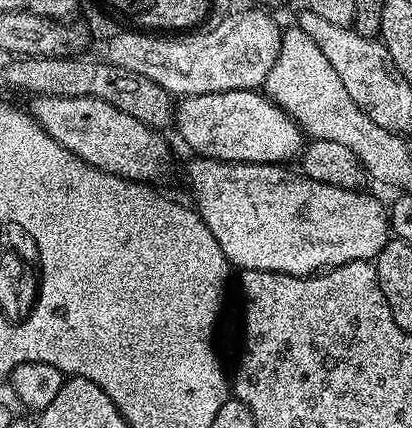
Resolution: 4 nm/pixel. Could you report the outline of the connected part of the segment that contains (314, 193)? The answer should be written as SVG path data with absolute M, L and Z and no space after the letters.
M195 156L194 162L186 169L186 177L190 180L190 193L194 196L193 204L198 214L204 219L208 231L216 235L216 243L220 243L220 251L224 251L227 261L235 270L255 269L256 271L272 271L273 273L287 273L297 277L309 277L319 271L335 269L337 265L343 265L349 261L368 261L377 258L378 252L391 240L388 209L385 204L381 205L370 193L357 189L341 189L338 186L329 186L328 183L314 182L302 173L290 170L282 163L273 165L261 165L260 163L248 163L247 161L217 161L211 157Z

